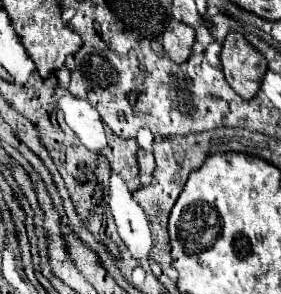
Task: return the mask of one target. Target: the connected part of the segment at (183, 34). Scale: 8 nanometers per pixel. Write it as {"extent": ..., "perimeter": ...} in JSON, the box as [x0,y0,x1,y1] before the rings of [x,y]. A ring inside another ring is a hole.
{"extent":[162,22,194,64],"perimeter":[[[170,22],[168,30],[162,36],[162,46],[168,54],[168,58],[176,64],[182,64],[190,58],[192,54],[192,44],[194,44],[194,28],[184,24],[184,22]]]}

